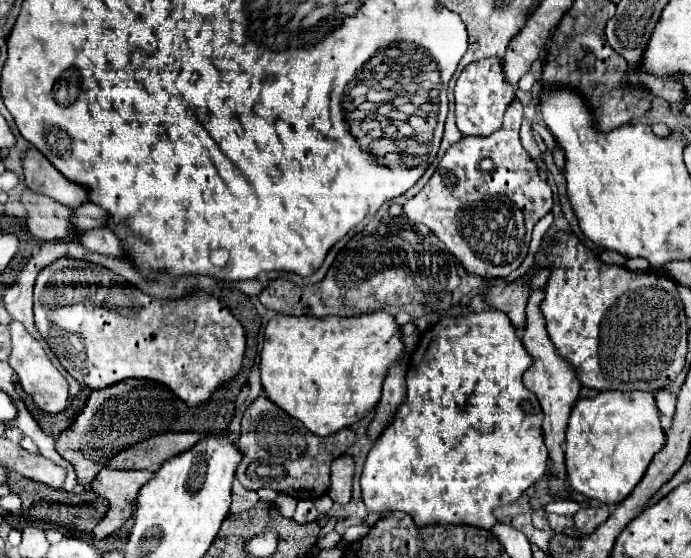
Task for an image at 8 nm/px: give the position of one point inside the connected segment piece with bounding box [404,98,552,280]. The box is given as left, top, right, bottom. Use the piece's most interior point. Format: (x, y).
(483, 203)

